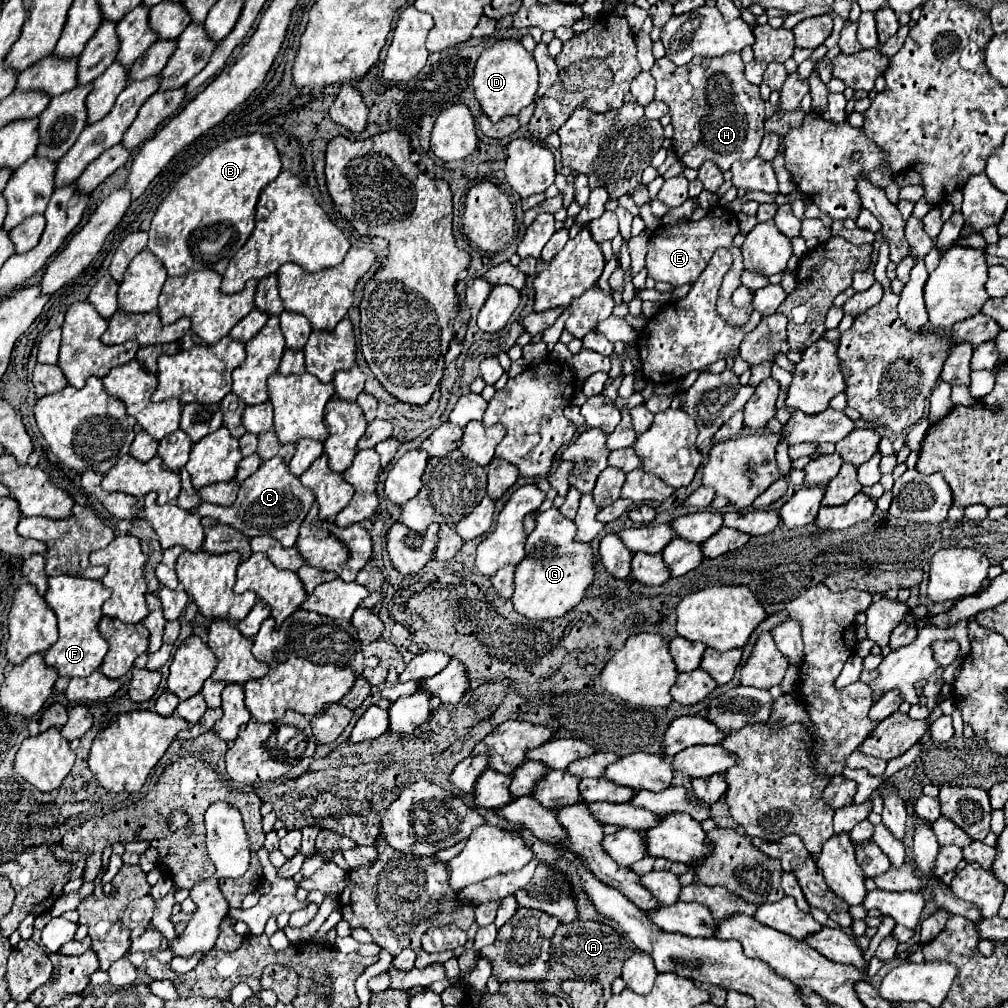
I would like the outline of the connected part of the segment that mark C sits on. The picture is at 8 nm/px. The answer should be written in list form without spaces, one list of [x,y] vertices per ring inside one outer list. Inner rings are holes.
[[[272,457],[260,465],[254,477],[248,477],[244,479],[244,483],[240,483],[238,499],[230,507],[200,503],[196,509],[190,509],[190,513],[198,517],[212,517],[224,525],[242,531],[246,537],[270,535],[278,539],[284,547],[294,547],[298,537],[298,527],[304,521],[312,503],[314,503],[314,495],[302,487],[300,479],[290,473],[288,465],[280,457]]]

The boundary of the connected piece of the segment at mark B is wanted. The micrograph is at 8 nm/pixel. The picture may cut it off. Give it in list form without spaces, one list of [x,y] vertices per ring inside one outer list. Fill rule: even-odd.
[[[260,133],[230,139],[212,149],[200,165],[178,179],[156,209],[150,223],[148,251],[166,267],[170,277],[192,271],[224,273],[232,255],[242,249],[254,229],[254,207],[260,191],[278,177],[280,155]]]

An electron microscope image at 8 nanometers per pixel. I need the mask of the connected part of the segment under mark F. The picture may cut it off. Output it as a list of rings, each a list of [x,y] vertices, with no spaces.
[[[58,575],[48,577],[48,589],[44,595],[46,605],[56,613],[58,617],[58,641],[44,653],[46,665],[54,667],[58,675],[64,677],[88,677],[94,673],[106,651],[108,643],[100,637],[96,625],[102,617],[102,603],[112,595],[110,589],[106,589],[100,581],[84,579],[84,577],[72,577],[72,575]]]

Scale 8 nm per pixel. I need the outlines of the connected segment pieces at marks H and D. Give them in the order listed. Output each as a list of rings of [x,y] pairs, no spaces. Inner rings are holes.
[[[726,53],[724,57],[704,59],[700,65],[686,67],[678,67],[668,61],[668,57],[662,57],[656,59],[650,73],[656,79],[656,99],[668,103],[670,107],[674,125],[672,147],[682,165],[690,163],[686,167],[698,169],[704,161],[714,161],[722,171],[728,171],[734,161],[748,161],[758,153],[760,141],[764,137],[764,101],[760,99],[760,89],[746,81],[740,53]]]
[[[500,39],[486,47],[474,69],[474,93],[482,111],[496,123],[504,115],[518,115],[536,97],[538,69],[530,51],[518,39]]]

